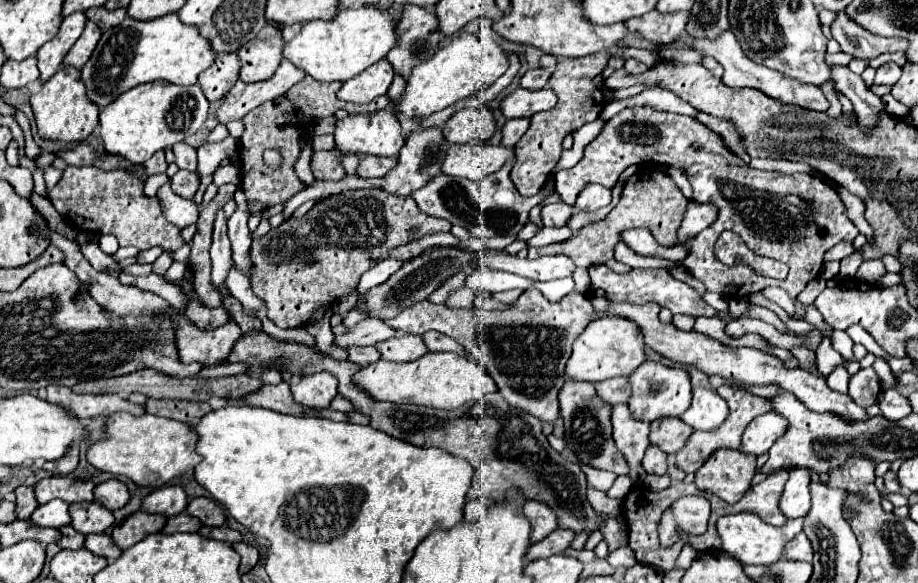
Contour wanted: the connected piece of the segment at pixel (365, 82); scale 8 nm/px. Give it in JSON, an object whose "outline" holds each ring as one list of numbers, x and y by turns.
{"outline":[[381,59,379,63,359,73,355,79,349,79,339,89,339,99,351,101,351,103,369,103,375,97,387,93,393,81,393,75,395,75,393,65,387,59]]}

